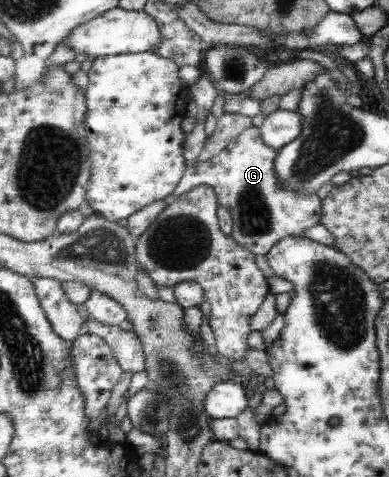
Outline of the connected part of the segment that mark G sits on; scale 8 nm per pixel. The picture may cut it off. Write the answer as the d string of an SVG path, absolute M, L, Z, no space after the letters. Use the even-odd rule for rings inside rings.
M259 128L243 130L224 150L203 163L189 165L184 171L174 192L165 198L167 204L174 201L190 188L200 184L211 186L219 205L230 210L233 219L231 236L254 256L267 256L279 240L286 237L302 237L304 231L319 224L321 202L316 193L304 196L302 193L282 189L274 175L276 150L262 145Z

